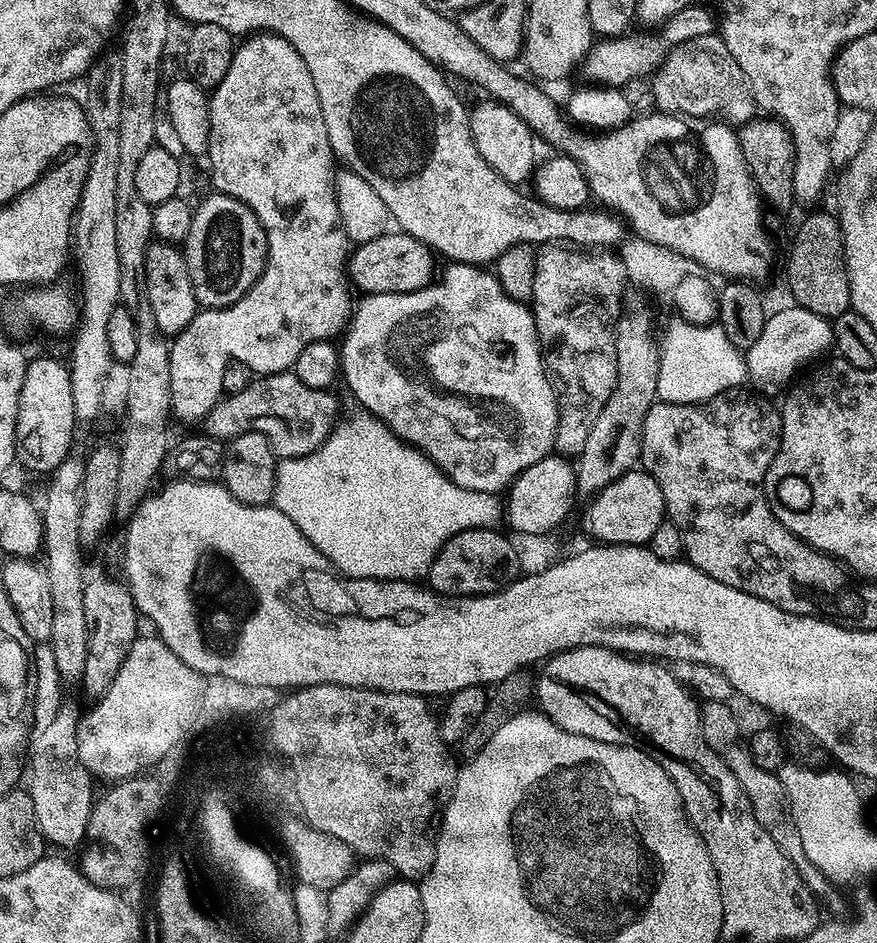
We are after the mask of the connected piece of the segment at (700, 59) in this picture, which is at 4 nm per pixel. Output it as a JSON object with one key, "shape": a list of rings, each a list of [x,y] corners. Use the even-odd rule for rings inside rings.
{"shape":[[[723,35],[690,38],[667,50],[669,52],[651,77],[652,100],[659,111],[677,118],[719,117],[732,126],[747,124],[757,115],[756,100],[752,97],[746,74],[742,74],[742,66],[734,62],[734,54],[726,50]]]}

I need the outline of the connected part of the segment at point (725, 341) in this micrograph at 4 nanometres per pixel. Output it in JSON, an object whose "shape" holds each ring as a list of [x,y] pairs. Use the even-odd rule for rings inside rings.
{"shape":[[[673,318],[662,328],[657,397],[665,404],[702,404],[741,387],[746,380],[746,360],[732,345],[719,323],[692,323]]]}

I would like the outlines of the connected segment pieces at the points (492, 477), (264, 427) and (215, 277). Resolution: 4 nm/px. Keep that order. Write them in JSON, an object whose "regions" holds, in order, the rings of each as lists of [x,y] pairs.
{"regions":[[[[455,262],[449,263],[447,267],[441,276],[439,273],[438,278],[424,288],[413,292],[365,295],[364,301],[361,304],[359,301],[353,307],[338,344],[342,380],[348,383],[353,398],[364,407],[361,409],[367,415],[381,420],[399,440],[420,449],[455,484],[466,490],[500,494],[511,485],[518,474],[522,474],[522,470],[534,466],[534,462],[546,458],[553,451],[552,443],[560,417],[560,408],[556,404],[557,389],[545,369],[544,357],[540,354],[540,341],[536,335],[536,323],[531,307],[508,296],[487,267]]],[[[292,370],[260,376],[240,393],[225,395],[214,405],[206,418],[206,432],[225,442],[247,432],[257,432],[268,438],[277,457],[292,460],[318,450],[337,427],[340,404],[334,393],[327,388],[306,386]]],[[[217,191],[211,195],[200,205],[195,205],[190,234],[184,240],[182,251],[197,305],[204,308],[229,308],[264,273],[268,243],[258,218],[246,205]]]]}

